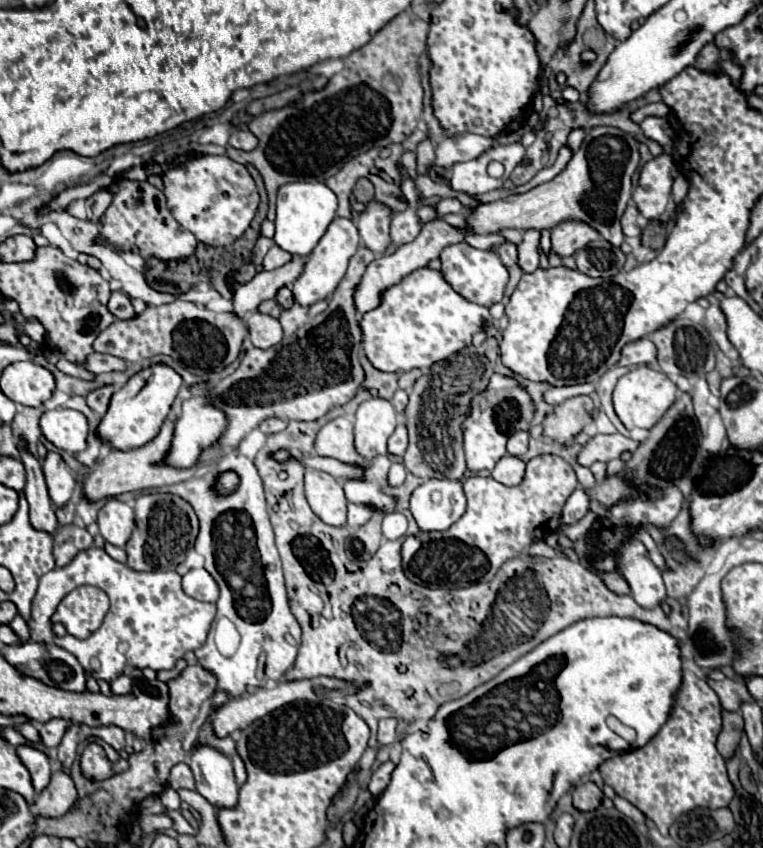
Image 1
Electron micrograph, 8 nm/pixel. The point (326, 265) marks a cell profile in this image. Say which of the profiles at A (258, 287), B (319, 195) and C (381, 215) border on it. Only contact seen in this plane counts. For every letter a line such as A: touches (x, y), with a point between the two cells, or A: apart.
A: touches (300, 274)
B: touches (320, 238)
C: touches (357, 230)

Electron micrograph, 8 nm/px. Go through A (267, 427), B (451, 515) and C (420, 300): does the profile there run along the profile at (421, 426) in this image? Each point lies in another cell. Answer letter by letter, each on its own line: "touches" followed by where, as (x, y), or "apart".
A: apart
B: touches (443, 477)
C: touches (448, 357)

